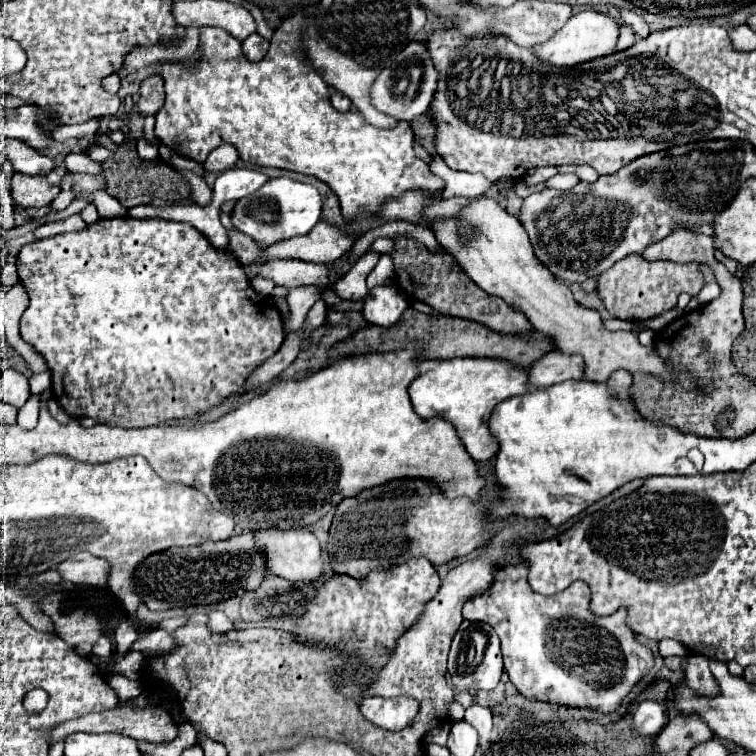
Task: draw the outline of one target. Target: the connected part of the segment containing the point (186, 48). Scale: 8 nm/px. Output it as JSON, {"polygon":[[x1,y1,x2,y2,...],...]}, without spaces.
{"polygon":[[189,29,185,41,177,47,139,47,131,51,119,71,121,77,143,69,147,65,159,63,159,61,181,61,187,59,191,53,195,53,199,47,199,29]]}

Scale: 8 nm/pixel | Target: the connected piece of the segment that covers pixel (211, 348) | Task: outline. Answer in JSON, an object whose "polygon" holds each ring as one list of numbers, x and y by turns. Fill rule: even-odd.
{"polygon":[[113,217,113,219,99,219,93,225,87,225,81,231,61,233,47,239,35,239,21,247,17,255,17,273,29,295,29,307,21,317,21,337,27,341,35,351,43,355,53,379,53,397,63,407,63,411,73,417,91,417,103,425,119,425,123,429,139,429,151,427,157,423,165,423,171,419,195,421,209,409,221,405,227,397,239,395,247,391,249,375,263,365,269,357,273,357,283,339,283,321,281,313,275,307,275,299,269,295,261,295,251,287,247,275,235,255,227,249,213,247,203,233,187,223,165,221,165,219,131,219,131,217]]}

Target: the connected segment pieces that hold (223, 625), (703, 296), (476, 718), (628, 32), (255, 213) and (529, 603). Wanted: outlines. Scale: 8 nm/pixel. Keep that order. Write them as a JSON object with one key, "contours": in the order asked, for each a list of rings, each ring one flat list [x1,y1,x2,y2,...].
{"contours":[[[221,611,210,612,208,619,208,628,213,632,226,632,234,627,233,623]],[[713,281,713,283,705,283,705,287,699,291,699,301,701,301,701,305,705,305,705,303,709,303,709,301,713,301,715,297,719,297,719,293,721,293,721,287]],[[471,705,465,711,465,721,471,723,477,733,479,733,479,745,483,749,483,753,489,751,489,733,491,733,491,709,481,707,481,705]],[[623,25,623,33,619,35,619,45,617,45,617,51,625,51,629,49,631,45,635,45,637,41,637,35,633,33,633,29,629,25]],[[287,177,269,179,259,191,239,199,231,213,233,227,247,233,263,249,277,241,309,233,319,219,321,219,321,197,317,189,313,185,305,185]],[[505,565,493,571,493,585,485,593,471,597,463,605,463,619,489,623,501,639,501,653,505,671,511,683,527,699,543,699,569,707,585,707,593,711,615,711,629,695,633,685,653,667,653,655,647,647,637,643,635,633,625,623,625,609,609,617,597,617,589,609,591,591,585,581,575,581,561,593,551,597,535,593,527,583,527,565]]]}

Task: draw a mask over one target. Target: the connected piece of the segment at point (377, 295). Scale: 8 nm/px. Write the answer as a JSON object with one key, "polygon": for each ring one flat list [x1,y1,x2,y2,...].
{"polygon":[[379,285,367,293,361,313,365,321,371,325,391,327,395,325,395,321,399,321,399,317,407,307,409,307,409,299,397,287]]}

